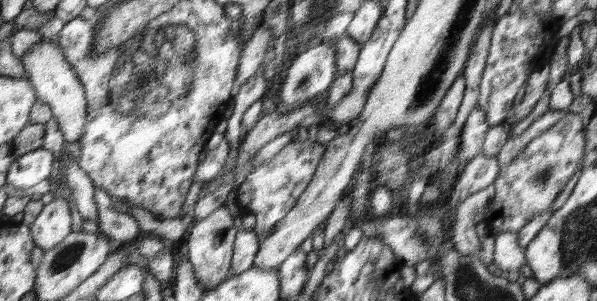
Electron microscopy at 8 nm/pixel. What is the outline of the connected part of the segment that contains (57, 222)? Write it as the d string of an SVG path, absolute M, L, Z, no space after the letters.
M55 198L45 205L40 217L32 224L37 244L45 251L58 247L70 234L73 234L73 212L69 200Z

